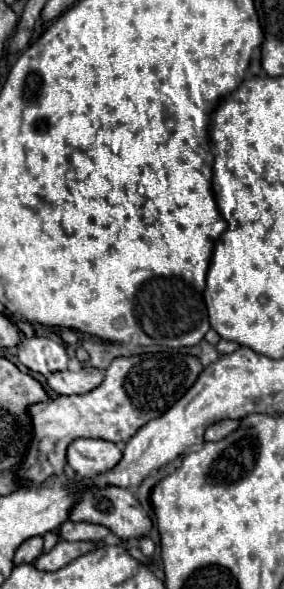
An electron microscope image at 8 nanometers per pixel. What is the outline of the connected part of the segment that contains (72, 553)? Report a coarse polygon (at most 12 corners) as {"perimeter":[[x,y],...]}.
{"perimeter":[[59,541],[35,559],[39,571],[57,571],[103,543]]}

